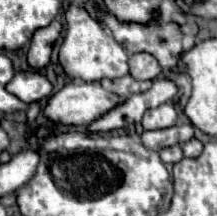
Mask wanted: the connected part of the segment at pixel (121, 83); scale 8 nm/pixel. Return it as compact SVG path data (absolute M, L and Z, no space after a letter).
M123 76L123 78L115 78L115 80L109 80L109 78L103 78L101 80L101 86L107 88L109 92L115 92L115 96L131 96L131 94L139 94L139 92L145 92L151 88L151 82L139 82L135 80L133 76Z

